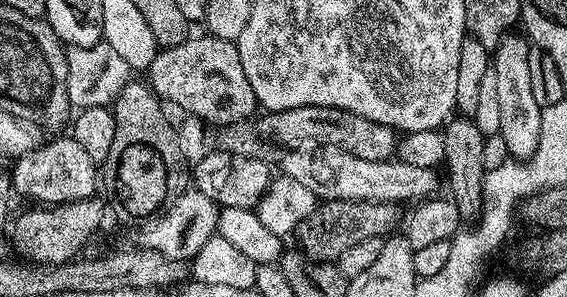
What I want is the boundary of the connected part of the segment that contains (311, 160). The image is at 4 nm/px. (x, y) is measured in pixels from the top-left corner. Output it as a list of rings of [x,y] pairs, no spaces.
[[[321,147],[311,151],[289,149],[281,152],[280,170],[283,176],[298,179],[302,187],[314,191],[320,201],[395,201],[397,203],[419,203],[437,192],[436,169],[413,167],[398,159],[371,161],[358,159],[350,151],[338,147]]]

